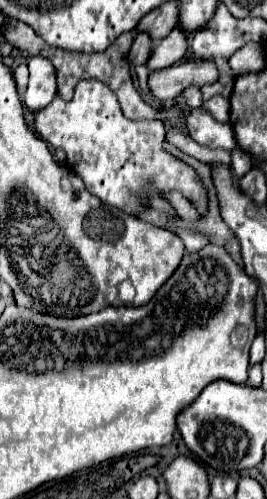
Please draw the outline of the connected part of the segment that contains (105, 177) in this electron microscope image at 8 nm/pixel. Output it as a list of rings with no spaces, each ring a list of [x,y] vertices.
[[[83,80],[71,102],[55,96],[53,104],[33,116],[37,134],[53,148],[63,148],[69,168],[83,178],[85,188],[103,204],[135,214],[145,210],[143,200],[165,190],[181,192],[199,212],[207,212],[207,192],[197,172],[163,150],[165,128],[161,120],[129,120],[123,116],[117,96],[99,80]]]

